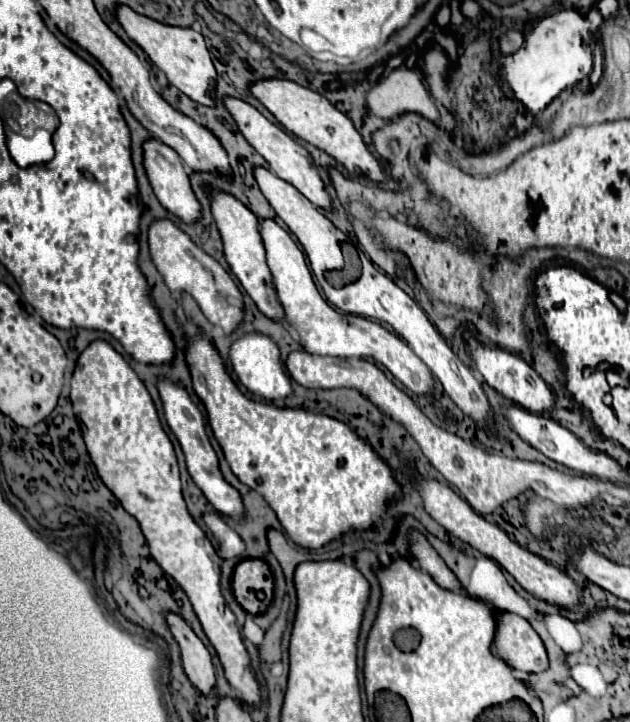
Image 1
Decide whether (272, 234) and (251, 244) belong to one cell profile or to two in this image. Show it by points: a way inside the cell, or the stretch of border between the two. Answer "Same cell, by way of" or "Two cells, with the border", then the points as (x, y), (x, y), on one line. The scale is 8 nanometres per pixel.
Two cells, with the border (260, 219), (259, 232), (261, 233), (266, 250), (266, 261), (269, 265), (272, 281), (279, 300), (283, 305), (284, 317)

